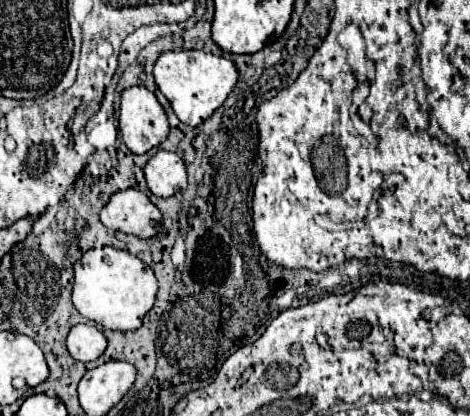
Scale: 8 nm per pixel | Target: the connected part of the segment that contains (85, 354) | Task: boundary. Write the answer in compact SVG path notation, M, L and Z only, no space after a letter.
M75 325L67 337L67 351L77 361L97 361L107 349L105 335L95 325Z

